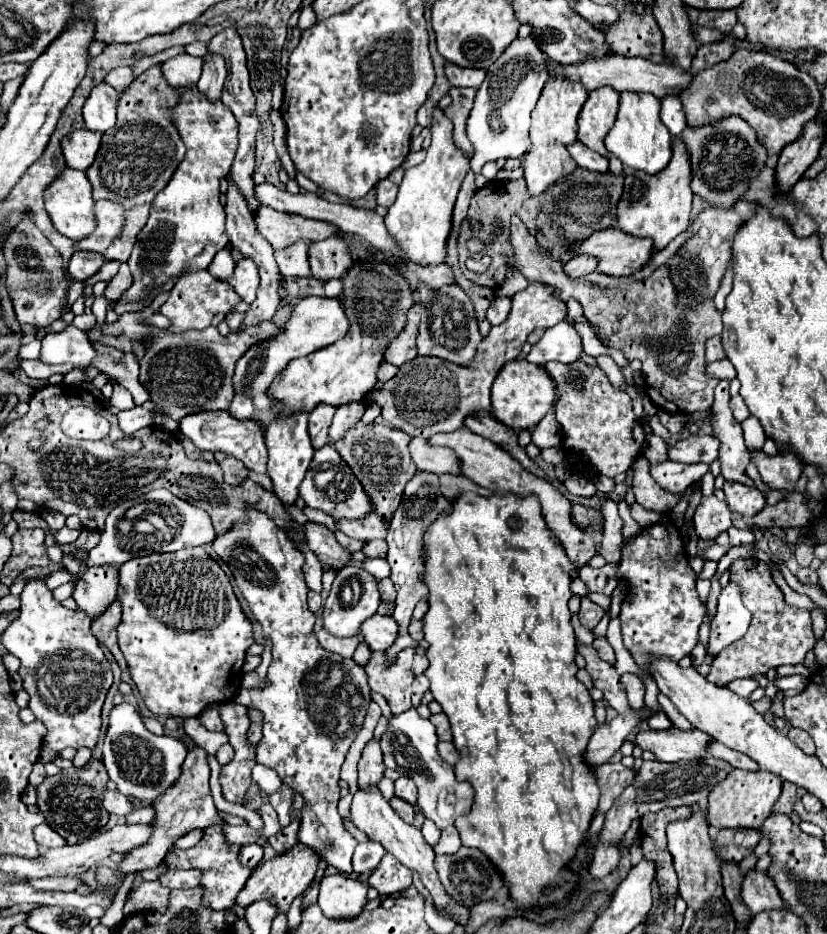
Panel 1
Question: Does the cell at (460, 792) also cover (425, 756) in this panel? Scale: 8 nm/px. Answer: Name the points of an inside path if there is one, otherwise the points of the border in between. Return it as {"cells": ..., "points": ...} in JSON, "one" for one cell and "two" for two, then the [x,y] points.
{"cells":"one","points":[[443,775]]}

